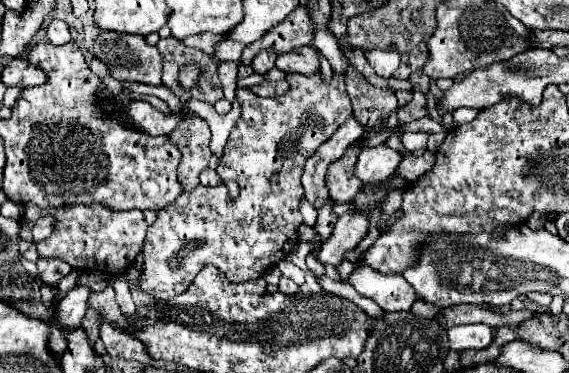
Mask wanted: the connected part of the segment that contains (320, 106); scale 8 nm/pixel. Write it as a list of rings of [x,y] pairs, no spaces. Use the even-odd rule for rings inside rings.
[[[320,71],[310,77],[286,73],[286,81],[290,85],[288,93],[272,99],[256,97],[250,89],[236,89],[242,115],[230,131],[216,169],[220,185],[198,185],[190,193],[182,193],[174,203],[160,209],[158,219],[148,227],[142,247],[144,269],[140,287],[156,301],[184,293],[204,265],[218,267],[232,283],[262,277],[268,267],[282,261],[298,243],[298,227],[302,225],[300,201],[304,199],[300,175],[304,163],[352,115],[352,107],[344,75],[338,71],[334,71],[330,83],[322,79]],[[228,179],[240,183],[240,197],[234,201],[228,199],[224,185]],[[196,239],[202,245],[182,259],[178,269],[170,269],[168,257]]]

